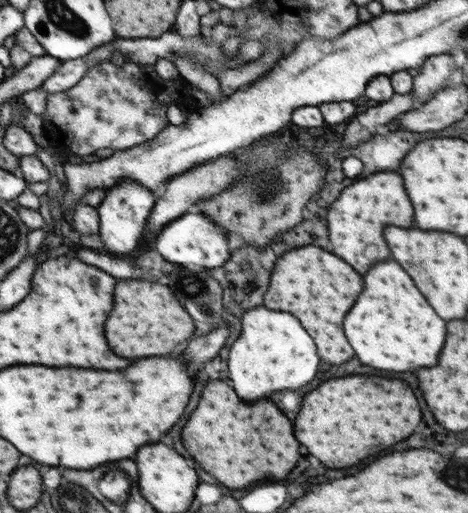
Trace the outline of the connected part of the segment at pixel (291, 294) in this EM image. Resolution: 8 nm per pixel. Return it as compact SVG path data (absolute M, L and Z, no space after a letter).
M302 246L278 258L272 272L270 288L264 294L264 306L294 314L318 346L318 356L330 364L344 364L354 358L344 332L342 320L362 292L362 276L354 272L342 258L318 248Z

